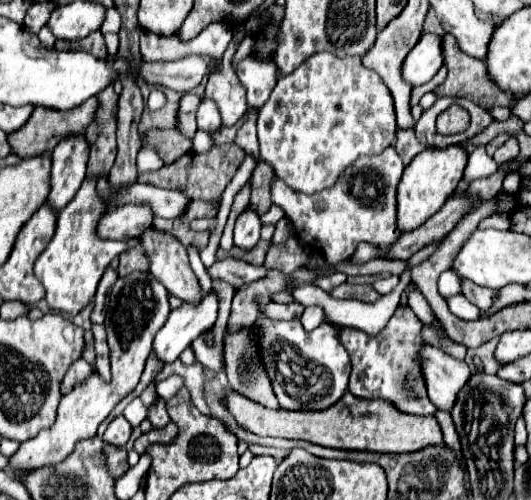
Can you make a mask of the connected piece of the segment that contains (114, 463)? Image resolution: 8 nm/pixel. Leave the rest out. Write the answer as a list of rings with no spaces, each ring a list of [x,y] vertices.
[[[106,444],[106,456],[108,456],[108,470],[112,478],[120,478],[130,470],[126,448],[116,448],[112,444]]]

